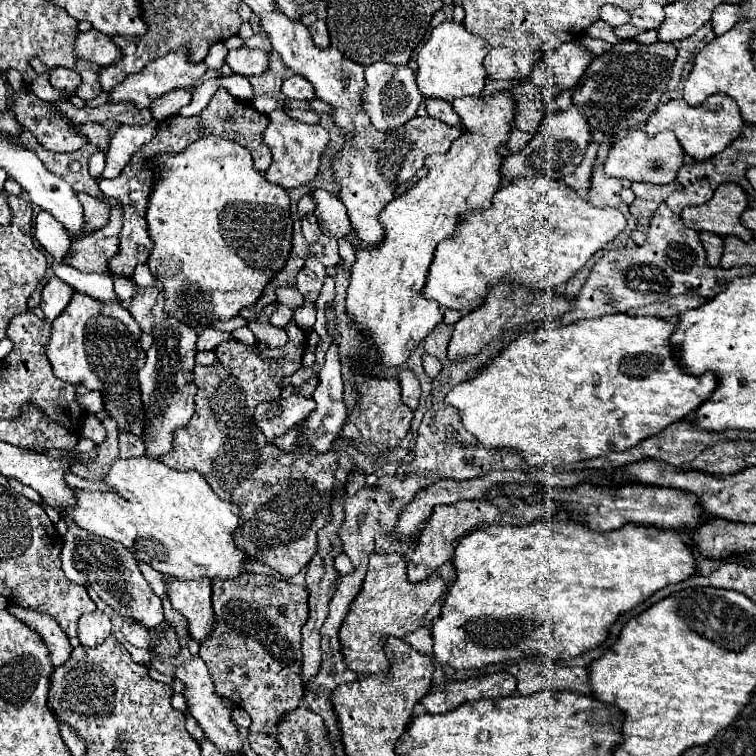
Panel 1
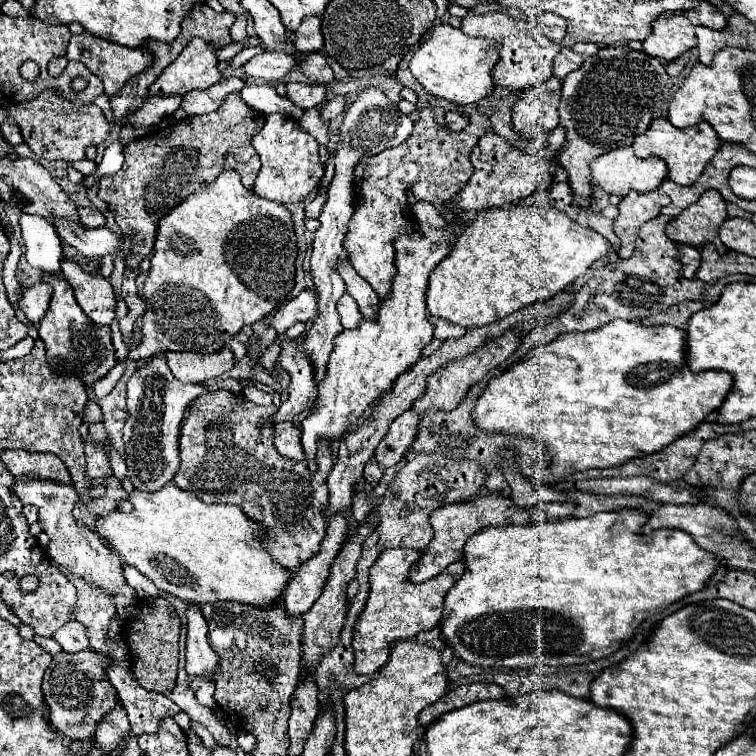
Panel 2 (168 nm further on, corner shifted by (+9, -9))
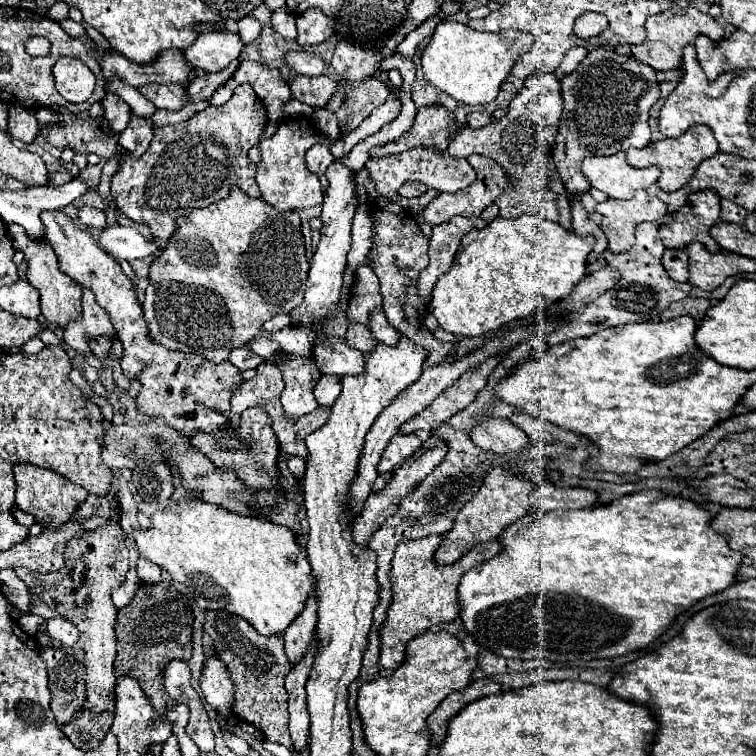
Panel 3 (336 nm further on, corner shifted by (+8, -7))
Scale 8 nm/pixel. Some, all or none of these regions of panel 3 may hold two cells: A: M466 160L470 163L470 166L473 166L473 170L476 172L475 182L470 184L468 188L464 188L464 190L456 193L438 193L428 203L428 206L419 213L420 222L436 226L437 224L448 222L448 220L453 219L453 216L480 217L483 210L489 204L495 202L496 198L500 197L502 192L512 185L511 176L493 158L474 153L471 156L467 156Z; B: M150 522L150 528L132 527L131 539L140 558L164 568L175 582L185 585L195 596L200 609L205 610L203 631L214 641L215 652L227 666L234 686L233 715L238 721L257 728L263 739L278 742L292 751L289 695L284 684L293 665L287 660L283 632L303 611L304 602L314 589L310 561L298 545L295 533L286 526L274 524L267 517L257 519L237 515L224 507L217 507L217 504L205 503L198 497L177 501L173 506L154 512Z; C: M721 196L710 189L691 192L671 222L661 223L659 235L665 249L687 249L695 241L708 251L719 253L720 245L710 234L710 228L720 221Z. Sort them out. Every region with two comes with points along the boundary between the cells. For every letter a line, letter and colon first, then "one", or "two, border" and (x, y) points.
A: one
B: two, border (205, 611), (207, 609), (227, 610), (243, 617), (261, 634), (282, 635)
C: one

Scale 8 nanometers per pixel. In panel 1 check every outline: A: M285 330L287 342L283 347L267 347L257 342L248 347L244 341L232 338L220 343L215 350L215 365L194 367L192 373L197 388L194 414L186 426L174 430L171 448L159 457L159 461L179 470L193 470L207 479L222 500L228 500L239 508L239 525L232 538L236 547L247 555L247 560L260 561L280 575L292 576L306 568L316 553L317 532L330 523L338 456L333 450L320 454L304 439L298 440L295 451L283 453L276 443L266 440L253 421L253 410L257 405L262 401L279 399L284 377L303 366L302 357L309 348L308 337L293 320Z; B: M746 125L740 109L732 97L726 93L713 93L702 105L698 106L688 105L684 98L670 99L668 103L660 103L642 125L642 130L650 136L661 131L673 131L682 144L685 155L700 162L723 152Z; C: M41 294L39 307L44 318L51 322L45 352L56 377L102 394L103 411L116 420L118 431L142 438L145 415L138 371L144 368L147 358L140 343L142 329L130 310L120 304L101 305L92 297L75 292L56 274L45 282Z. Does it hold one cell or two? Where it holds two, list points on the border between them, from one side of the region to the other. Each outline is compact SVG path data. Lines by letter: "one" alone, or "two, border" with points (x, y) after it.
A: one
B: one
C: two, border (75, 292), (63, 311), (51, 322)

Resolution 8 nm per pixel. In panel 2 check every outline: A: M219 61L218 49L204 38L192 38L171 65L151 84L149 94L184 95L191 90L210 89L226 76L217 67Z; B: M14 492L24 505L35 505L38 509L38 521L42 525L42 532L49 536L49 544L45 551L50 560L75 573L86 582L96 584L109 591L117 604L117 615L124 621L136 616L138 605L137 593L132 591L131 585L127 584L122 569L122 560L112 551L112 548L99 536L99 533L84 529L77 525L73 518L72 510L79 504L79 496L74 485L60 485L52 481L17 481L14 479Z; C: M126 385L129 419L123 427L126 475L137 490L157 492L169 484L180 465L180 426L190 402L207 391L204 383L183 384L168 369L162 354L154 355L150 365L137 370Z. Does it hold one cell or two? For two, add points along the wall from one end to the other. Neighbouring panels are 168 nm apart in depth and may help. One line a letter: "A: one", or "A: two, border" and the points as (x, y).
A: one
B: one
C: one

